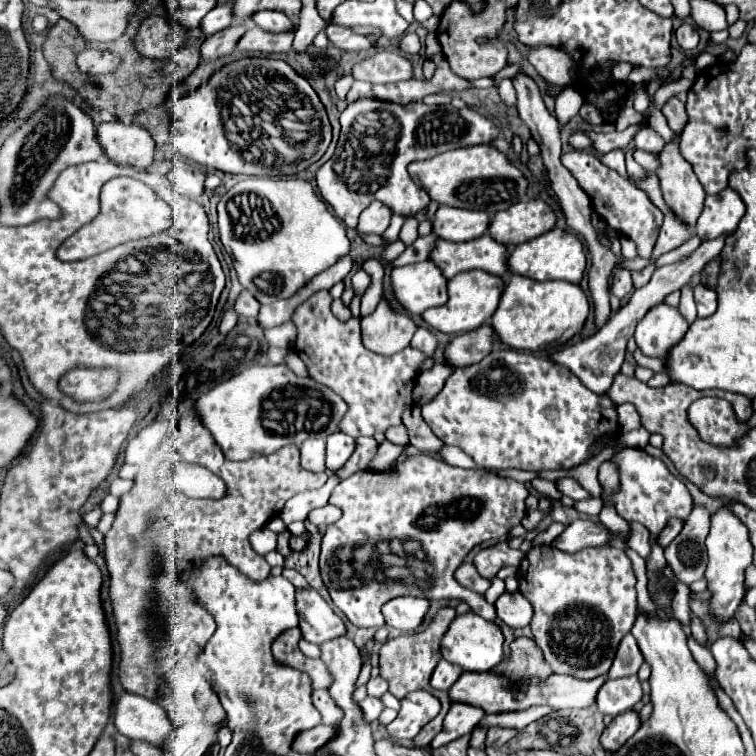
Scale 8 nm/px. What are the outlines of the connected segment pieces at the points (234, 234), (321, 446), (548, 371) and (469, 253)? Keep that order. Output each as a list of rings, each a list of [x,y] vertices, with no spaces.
[[[248,177],[236,183],[218,203],[218,229],[224,249],[234,259],[238,281],[260,301],[260,305],[292,297],[312,277],[332,267],[342,255],[348,255],[350,241],[346,227],[328,211],[328,205],[314,193],[314,187],[304,179],[286,177]]]
[[[306,439],[306,443],[302,443],[300,447],[302,467],[308,471],[326,471],[324,449],[326,449],[324,439]]]
[[[494,349],[480,363],[456,367],[446,379],[444,389],[422,405],[422,417],[446,445],[460,447],[486,469],[574,469],[596,455],[596,445],[606,443],[606,447],[614,447],[620,435],[616,403],[608,395],[588,391],[568,369],[558,367],[546,357],[512,349]]]
[[[488,233],[480,239],[472,239],[472,243],[452,243],[452,241],[438,241],[436,249],[432,251],[430,259],[442,269],[444,277],[452,279],[456,273],[482,269],[492,275],[506,277],[508,265],[508,247],[496,243]]]

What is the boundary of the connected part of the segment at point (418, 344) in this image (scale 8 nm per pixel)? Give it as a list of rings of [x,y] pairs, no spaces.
[[[420,327],[420,329],[416,331],[416,337],[412,339],[412,347],[420,349],[420,351],[426,351],[426,355],[432,357],[434,349],[438,347],[438,341],[436,341],[436,337],[434,337],[434,333],[432,333],[430,329]]]

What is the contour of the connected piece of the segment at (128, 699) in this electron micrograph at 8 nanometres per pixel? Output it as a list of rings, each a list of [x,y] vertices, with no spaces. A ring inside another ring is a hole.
[[[128,691],[116,699],[114,727],[128,739],[144,739],[154,747],[160,747],[174,729],[160,705]]]

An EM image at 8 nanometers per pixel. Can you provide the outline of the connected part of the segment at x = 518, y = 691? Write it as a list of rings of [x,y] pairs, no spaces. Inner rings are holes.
[[[462,673],[462,677],[448,691],[452,701],[462,701],[470,705],[482,707],[486,713],[508,713],[508,711],[524,711],[532,705],[546,705],[552,709],[564,707],[590,707],[596,703],[596,693],[602,687],[606,677],[596,677],[592,681],[582,681],[572,675],[550,675],[548,679],[522,679],[520,683],[498,673]]]

